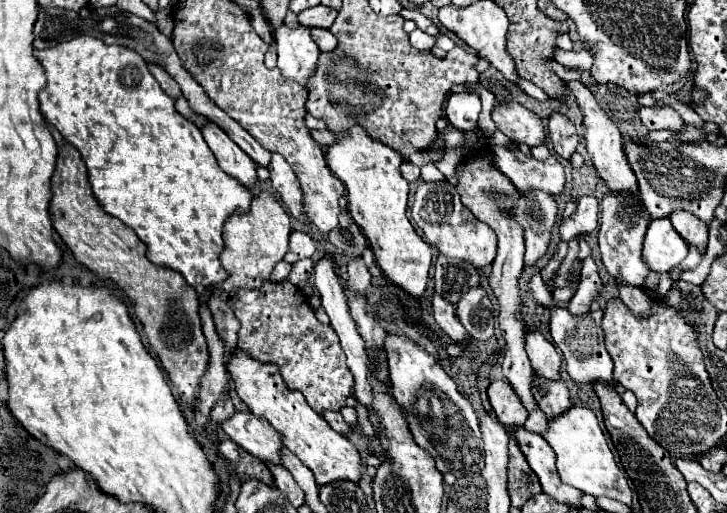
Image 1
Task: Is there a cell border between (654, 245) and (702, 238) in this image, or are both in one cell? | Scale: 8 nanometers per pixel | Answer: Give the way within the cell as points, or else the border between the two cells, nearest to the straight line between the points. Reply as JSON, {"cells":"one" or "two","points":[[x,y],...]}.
{"cells":"two","points":[[669,217],[670,221],[672,222],[672,225],[674,226],[674,229],[676,229],[676,231],[688,242],[689,246]]}

